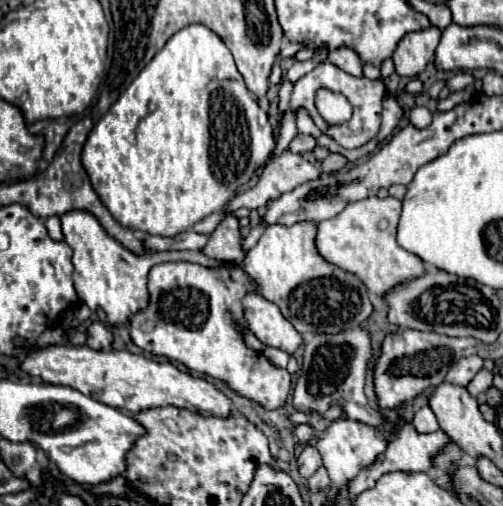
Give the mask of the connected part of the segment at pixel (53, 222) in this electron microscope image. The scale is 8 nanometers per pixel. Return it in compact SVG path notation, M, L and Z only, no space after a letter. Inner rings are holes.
M49 217L49 219L45 219L45 227L47 227L47 231L49 231L49 237L51 237L51 239L63 239L59 217Z

